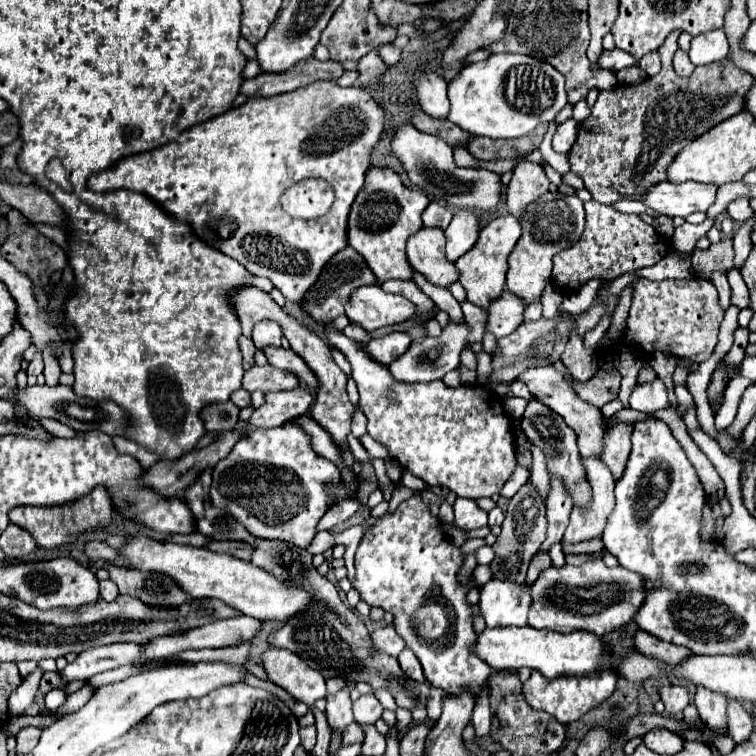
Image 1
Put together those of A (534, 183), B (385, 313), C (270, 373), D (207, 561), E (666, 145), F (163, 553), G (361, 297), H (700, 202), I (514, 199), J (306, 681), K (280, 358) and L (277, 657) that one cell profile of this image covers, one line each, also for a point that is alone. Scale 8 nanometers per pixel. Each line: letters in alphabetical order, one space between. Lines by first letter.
A I
B G
C
D F
E
H
J L
K

